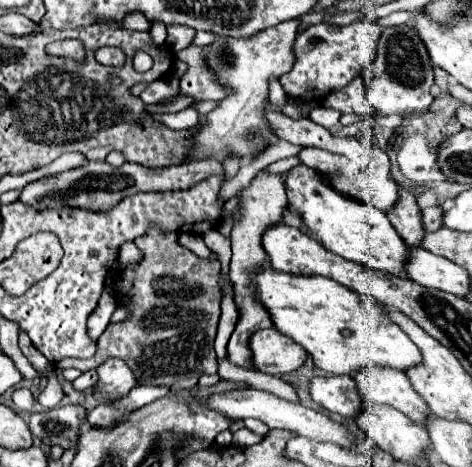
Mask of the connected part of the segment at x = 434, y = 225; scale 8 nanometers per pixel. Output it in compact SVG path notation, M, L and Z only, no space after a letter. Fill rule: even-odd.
M431 206L421 212L425 232L435 232L441 226L441 214L443 214L443 210L439 206Z

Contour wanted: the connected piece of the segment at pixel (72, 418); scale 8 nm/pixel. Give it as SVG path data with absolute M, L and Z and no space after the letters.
M59 406L31 414L29 428L33 436L47 446L61 446L69 450L79 444L81 422L87 422L87 410L81 406Z

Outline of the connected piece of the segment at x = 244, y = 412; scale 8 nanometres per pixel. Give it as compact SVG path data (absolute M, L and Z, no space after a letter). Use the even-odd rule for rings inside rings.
M241 388L241 390L229 390L229 392L219 392L219 394L211 394L207 398L207 408L215 410L215 412L223 412L223 416L229 416L231 420L245 420L245 418L257 418L261 422L265 422L269 428L287 428L293 430L296 436L305 436L307 440L311 440L311 446L315 440L323 440L323 442L335 442L341 448L347 448L349 444L353 444L353 436L347 432L347 428L343 428L341 424L333 422L331 418L327 418L321 412L315 412L311 408L305 408L301 404L291 404L287 400L277 398L271 392L265 390L255 390L255 388Z

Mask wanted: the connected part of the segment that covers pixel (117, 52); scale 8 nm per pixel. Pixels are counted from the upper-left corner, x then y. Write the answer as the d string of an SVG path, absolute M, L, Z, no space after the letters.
M101 47L95 52L95 58L101 64L123 64L125 62L125 54L117 47Z

